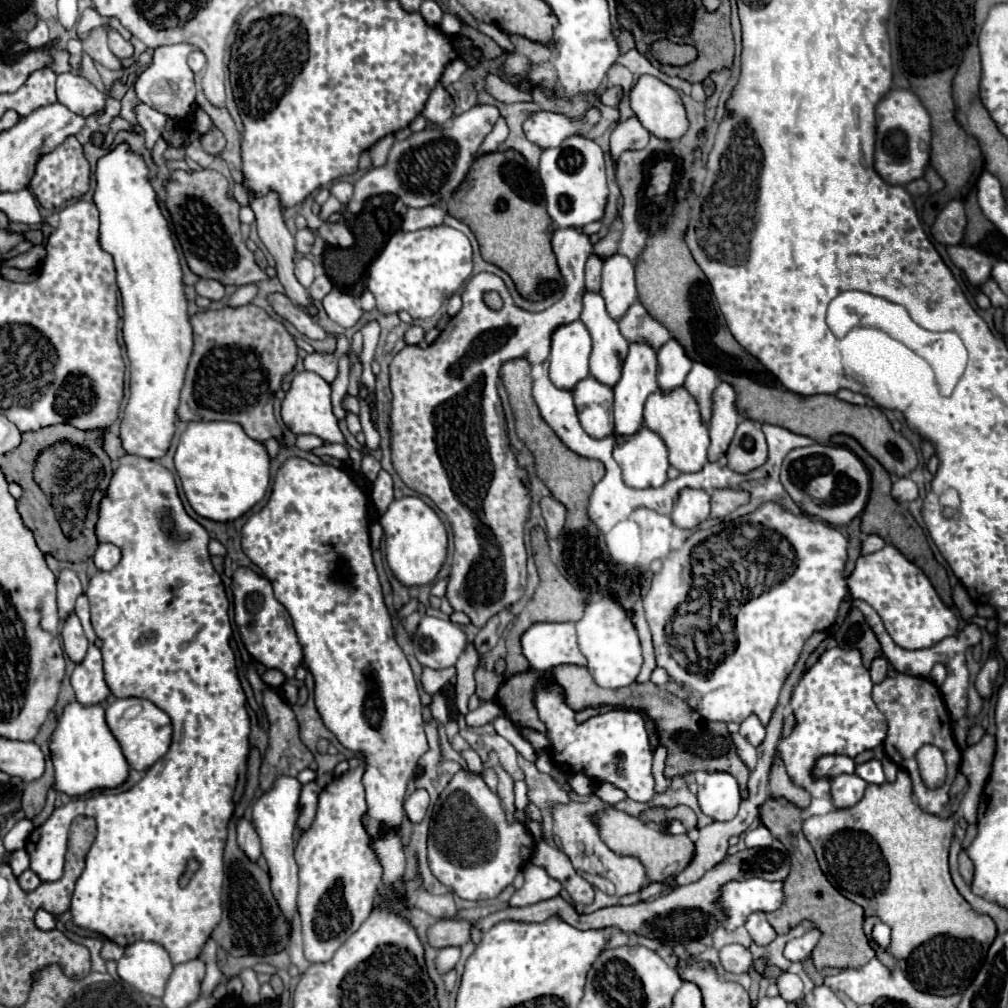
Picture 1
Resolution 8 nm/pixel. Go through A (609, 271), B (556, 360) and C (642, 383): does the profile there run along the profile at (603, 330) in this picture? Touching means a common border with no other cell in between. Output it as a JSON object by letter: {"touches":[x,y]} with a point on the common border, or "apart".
{"A":{"touches":[606,308]},"B":{"touches":[591,344]},"C":{"touches":[622,366]}}

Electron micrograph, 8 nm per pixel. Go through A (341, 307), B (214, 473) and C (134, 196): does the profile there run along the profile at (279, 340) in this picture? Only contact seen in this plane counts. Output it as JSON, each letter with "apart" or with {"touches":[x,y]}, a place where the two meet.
{"A":"apart","B":{"touches":[231,421]},"C":{"touches":[185,370]}}

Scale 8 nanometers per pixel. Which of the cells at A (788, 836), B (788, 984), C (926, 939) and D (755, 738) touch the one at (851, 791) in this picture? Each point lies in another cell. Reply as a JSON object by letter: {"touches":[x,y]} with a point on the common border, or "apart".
{"A":"apart","B":"apart","C":{"touches":[853,804]},"D":"apart"}

